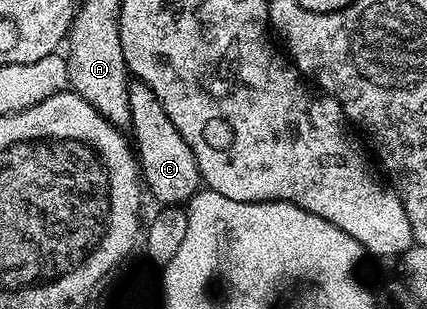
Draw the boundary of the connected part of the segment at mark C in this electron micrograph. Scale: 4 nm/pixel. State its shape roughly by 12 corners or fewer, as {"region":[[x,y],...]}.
{"region":[[143,82],[129,86],[143,187],[160,206],[201,191],[194,150]]}

